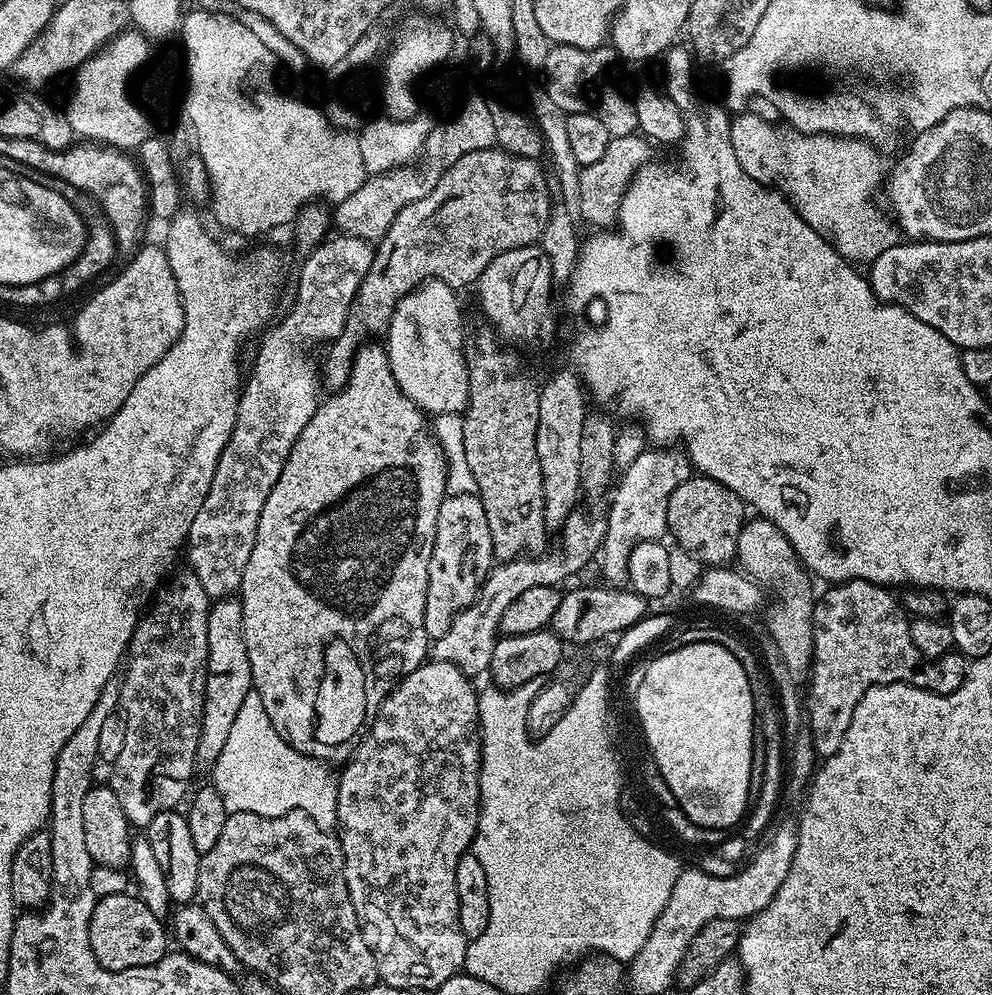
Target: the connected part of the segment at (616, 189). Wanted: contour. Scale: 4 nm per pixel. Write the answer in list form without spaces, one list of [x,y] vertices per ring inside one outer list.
[[[643,135],[612,138],[598,162],[590,162],[580,169],[579,199],[581,202],[581,218],[585,225],[593,224],[593,229],[608,230],[617,223],[620,214],[620,203],[630,186],[630,182],[638,175],[640,168],[653,159],[652,148]]]

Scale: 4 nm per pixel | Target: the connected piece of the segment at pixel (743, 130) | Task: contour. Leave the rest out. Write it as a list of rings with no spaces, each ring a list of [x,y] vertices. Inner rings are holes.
[[[744,110],[731,117],[730,142],[734,142],[734,155],[738,157],[738,166],[746,170],[759,184],[775,186],[797,206],[808,204],[816,196],[816,191],[820,188],[820,167],[824,164],[824,208],[803,208],[799,209],[799,214],[803,220],[818,234],[834,245],[836,251],[845,260],[853,265],[867,265],[876,260],[882,250],[890,250],[898,242],[898,228],[891,219],[888,220],[876,209],[876,204],[872,201],[872,195],[876,191],[881,191],[886,180],[886,166],[884,170],[884,156],[876,149],[875,143],[863,138],[853,138],[851,136],[830,136],[825,135],[824,148],[820,145],[821,137],[807,132],[798,132],[791,126],[783,123],[771,124],[768,120],[763,120],[760,116],[755,116],[750,110]]]

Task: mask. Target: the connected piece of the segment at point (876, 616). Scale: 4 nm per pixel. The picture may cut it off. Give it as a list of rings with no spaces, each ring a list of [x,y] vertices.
[[[845,580],[825,588],[828,589],[821,596],[819,593],[816,609],[812,611],[812,685],[808,688],[808,700],[806,696],[806,732],[811,736],[812,748],[820,758],[838,754],[838,746],[842,746],[842,738],[846,738],[846,726],[850,726],[850,718],[854,718],[854,710],[866,690],[879,684],[907,682],[915,688],[925,688],[927,692],[950,694],[962,686],[969,666],[965,656],[955,650],[947,652],[938,662],[927,660],[910,638],[909,613],[904,611],[895,595],[888,593],[891,591],[887,587],[865,580]]]

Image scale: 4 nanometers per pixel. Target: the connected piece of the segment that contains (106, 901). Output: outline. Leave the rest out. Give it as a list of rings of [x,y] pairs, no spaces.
[[[127,891],[97,899],[90,914],[88,933],[90,950],[94,950],[94,958],[98,958],[100,965],[111,972],[159,965],[164,951],[165,956],[169,951],[170,936],[166,931],[165,921],[150,914],[150,906],[143,904],[139,896],[129,894]]]

